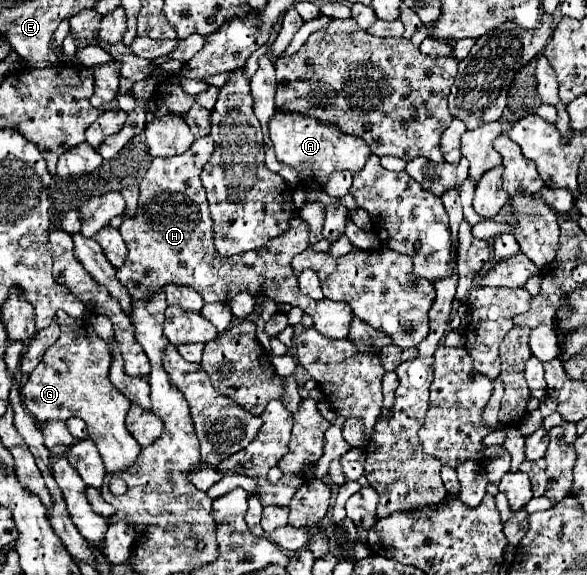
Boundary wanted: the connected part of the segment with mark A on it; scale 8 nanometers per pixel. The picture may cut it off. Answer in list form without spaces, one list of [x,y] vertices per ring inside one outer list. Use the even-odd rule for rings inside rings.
[[[277,112],[277,116],[273,116],[269,124],[269,136],[273,140],[277,160],[297,170],[301,180],[299,186],[307,192],[323,190],[329,176],[335,172],[341,170],[357,172],[367,162],[367,156],[371,156],[369,146],[357,136],[343,134],[339,132],[339,128],[319,124],[319,120],[309,116],[287,116]]]

